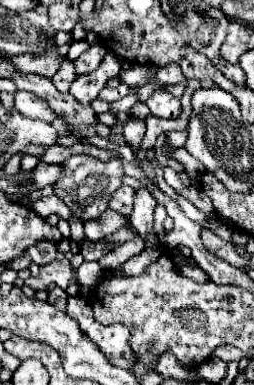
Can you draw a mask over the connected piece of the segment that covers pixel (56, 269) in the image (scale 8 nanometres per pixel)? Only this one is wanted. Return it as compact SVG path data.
M62 258L62 260L52 260L52 262L40 266L40 274L30 276L24 282L34 290L48 290L48 284L56 284L62 290L66 290L68 282L72 278L76 278L76 272L70 268L70 262L66 258Z

